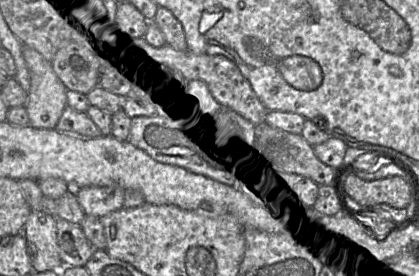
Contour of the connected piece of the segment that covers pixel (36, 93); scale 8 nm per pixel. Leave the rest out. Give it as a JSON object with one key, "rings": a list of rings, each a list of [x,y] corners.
{"rings":[[[23,45],[22,55],[30,74],[30,90],[25,108],[29,125],[35,128],[54,129],[67,106],[67,88],[55,73],[52,62],[28,45]]]}

